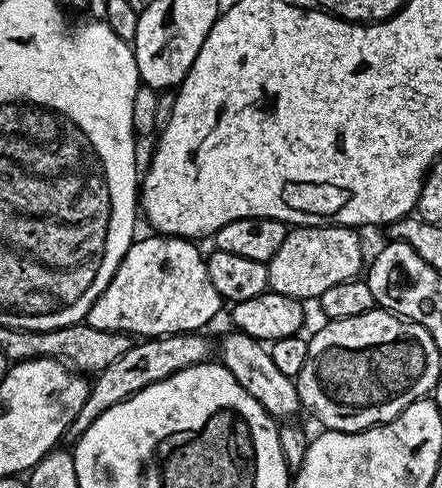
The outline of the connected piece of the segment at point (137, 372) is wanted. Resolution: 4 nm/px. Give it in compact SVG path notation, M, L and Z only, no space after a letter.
M201 332L166 334L159 338L134 341L129 350L123 352L123 356L119 356L119 360L107 364L107 368L103 368L92 379L87 404L79 408L79 415L64 430L62 443L69 448L75 446L82 438L83 432L87 432L87 428L91 428L91 424L95 424L95 420L99 420L99 416L107 412L107 408L115 408L115 404L127 400L132 394L138 394L143 388L159 380L167 380L175 372L210 361L214 357L215 346L203 335Z

